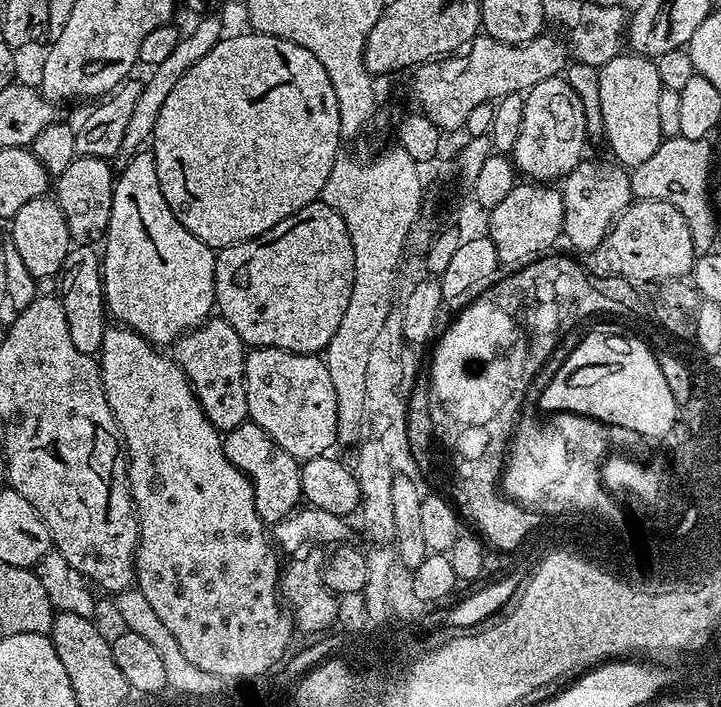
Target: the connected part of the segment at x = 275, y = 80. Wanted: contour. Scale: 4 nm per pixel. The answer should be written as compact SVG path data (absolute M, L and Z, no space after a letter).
M247 31L241 36L225 35L213 46L210 54L206 54L206 58L194 62L194 66L190 66L190 70L186 70L186 74L178 78L174 90L170 90L170 95L162 105L162 111L158 113L158 122L154 126L150 141L150 150L158 166L158 182L170 210L176 215L178 222L182 222L182 226L186 226L186 230L194 234L194 238L198 238L213 250L228 248L232 244L266 234L266 230L278 226L278 222L290 218L290 214L302 210L302 206L313 203L319 197L322 186L326 186L330 170L341 151L338 98L334 98L334 86L330 86L330 78L326 78L322 62L318 62L318 58L314 58L310 50L294 42L268 36L264 32Z

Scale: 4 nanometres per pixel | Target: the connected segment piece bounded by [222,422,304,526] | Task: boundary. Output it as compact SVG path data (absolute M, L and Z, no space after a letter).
M246 422L234 430L223 433L222 439L228 461L238 466L238 470L242 470L242 474L246 474L248 481L252 483L256 509L265 525L273 526L301 507L304 495L300 473L301 461L282 450L282 446L278 446L278 442L274 442L274 438L270 438L270 434L262 430L262 426Z

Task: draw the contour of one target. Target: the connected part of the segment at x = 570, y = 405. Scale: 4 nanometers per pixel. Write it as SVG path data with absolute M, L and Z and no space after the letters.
M592 332L581 335L580 345L562 362L562 370L554 374L550 386L546 386L544 392L539 393L540 404L548 414L568 412L579 416L587 416L590 419L600 420L606 424L625 427L642 436L664 436L676 427L678 419L678 407L666 380L659 370L655 360L653 349L643 344L636 336L615 336L612 332Z

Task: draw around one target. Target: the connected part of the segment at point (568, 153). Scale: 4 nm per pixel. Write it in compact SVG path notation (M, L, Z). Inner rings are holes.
M562 76L538 82L537 86L528 90L524 99L522 118L514 140L513 163L533 181L559 181L571 173L585 155L586 138L582 133L580 100Z

